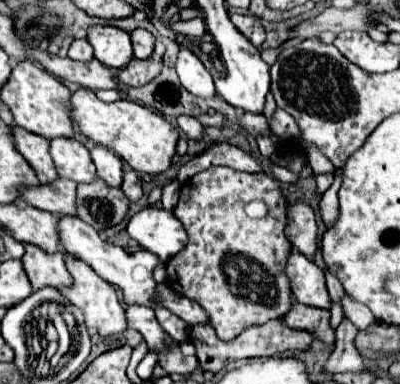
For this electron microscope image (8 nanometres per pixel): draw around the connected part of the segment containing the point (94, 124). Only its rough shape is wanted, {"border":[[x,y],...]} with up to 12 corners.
{"border":[[69,99],[81,133],[135,171],[171,165],[179,131],[133,101]]}

